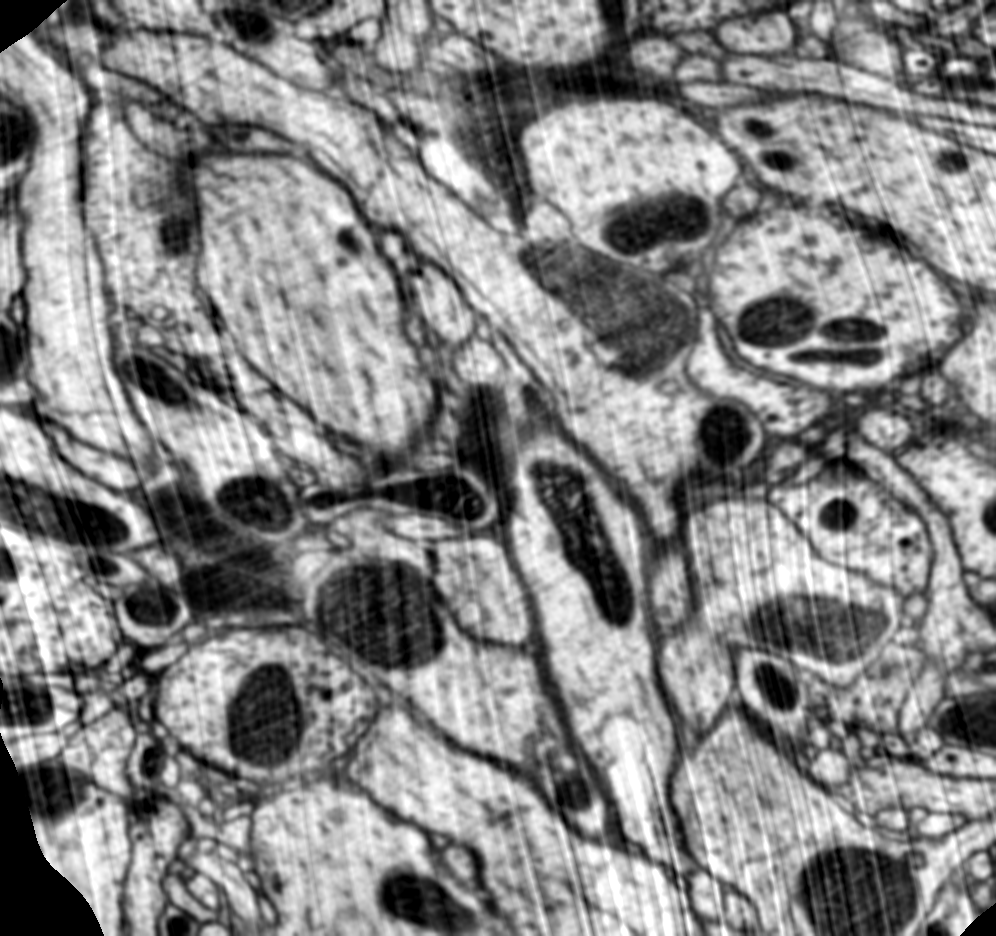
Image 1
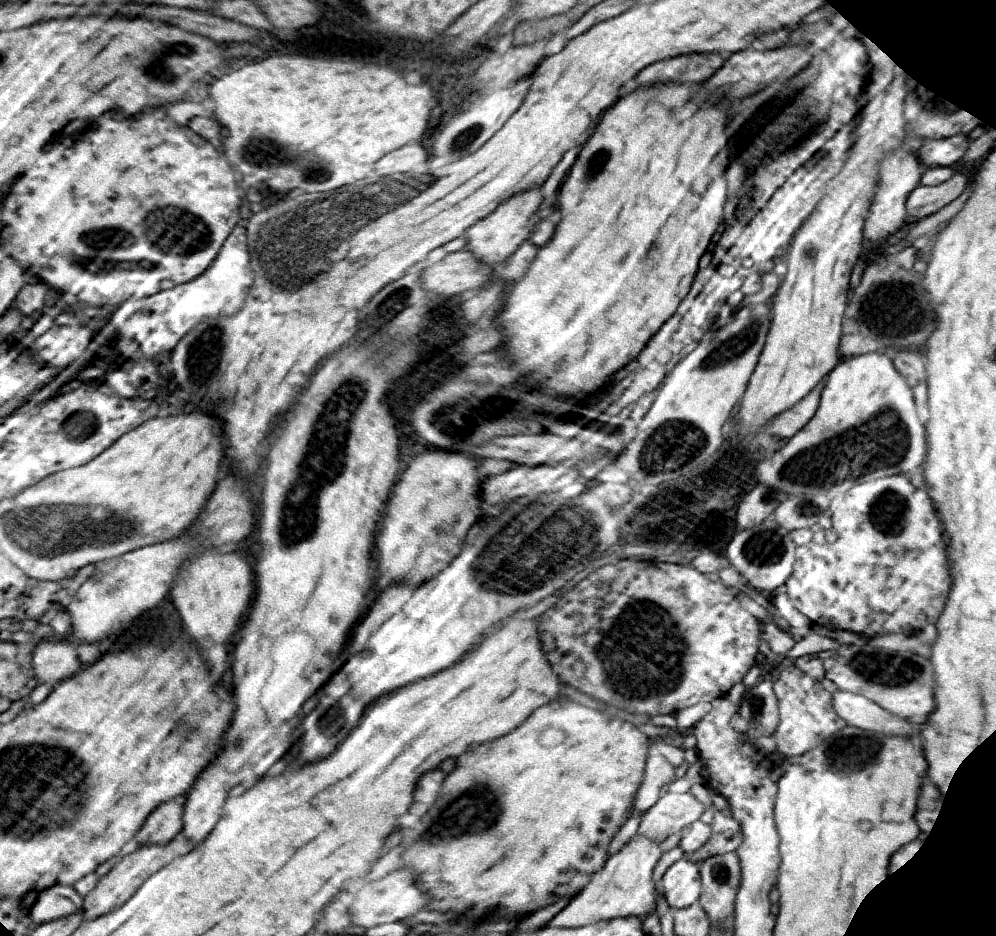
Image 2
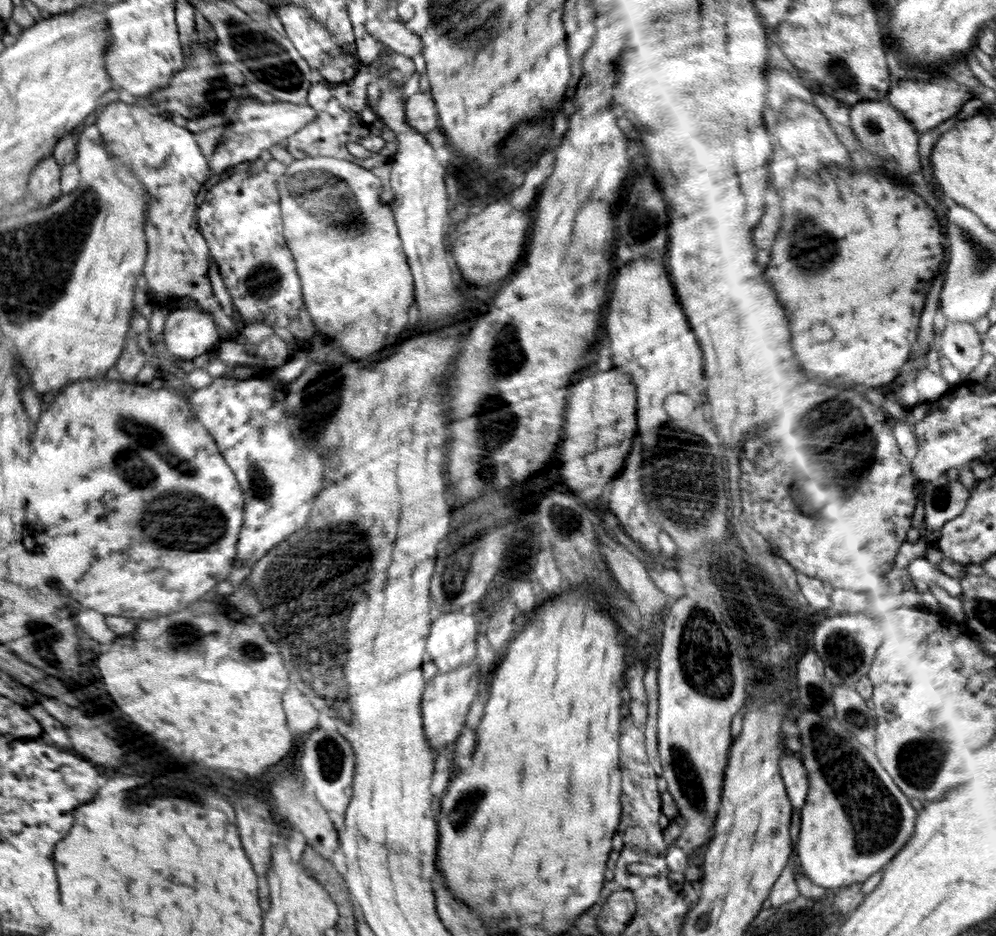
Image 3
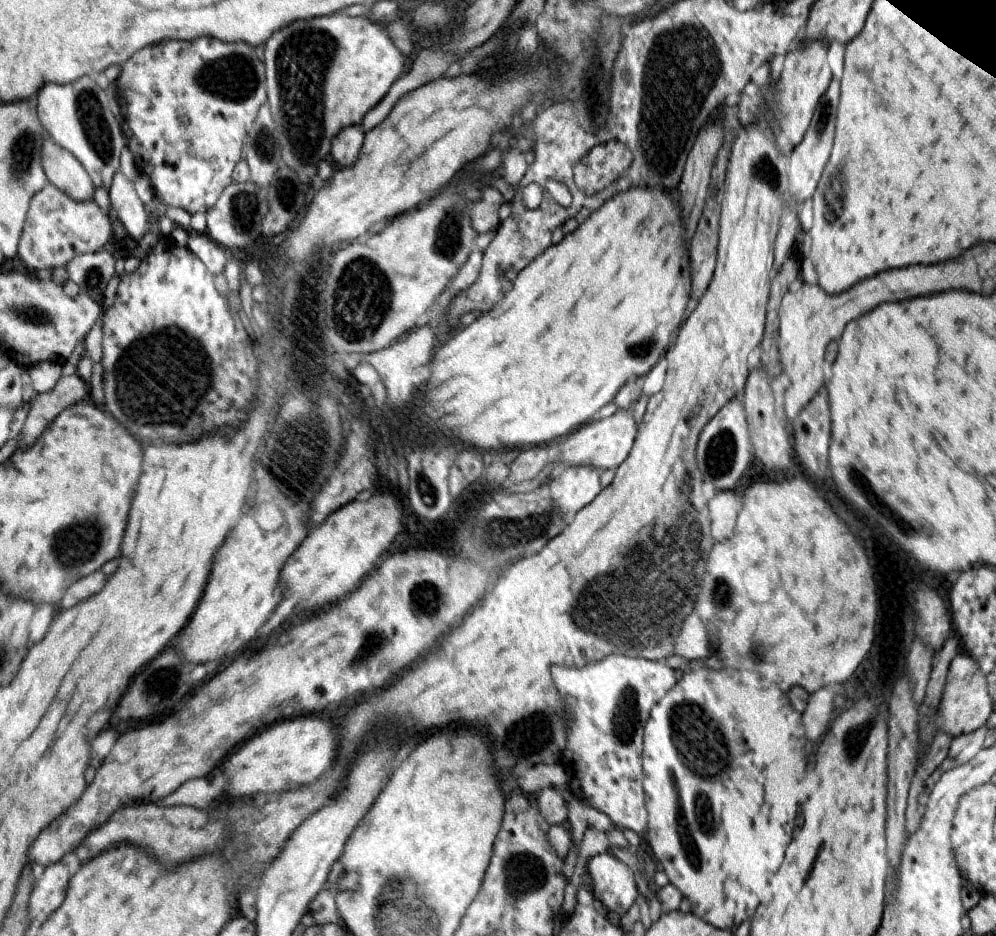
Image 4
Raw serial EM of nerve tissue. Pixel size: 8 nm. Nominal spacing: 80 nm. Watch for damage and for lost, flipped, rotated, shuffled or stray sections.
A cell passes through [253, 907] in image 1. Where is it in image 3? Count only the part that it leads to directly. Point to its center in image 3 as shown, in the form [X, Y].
[960, 343]

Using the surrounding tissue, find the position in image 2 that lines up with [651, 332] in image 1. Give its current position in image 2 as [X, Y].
[285, 244]

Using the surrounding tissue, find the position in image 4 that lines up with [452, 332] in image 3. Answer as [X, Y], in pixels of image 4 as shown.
[404, 696]

